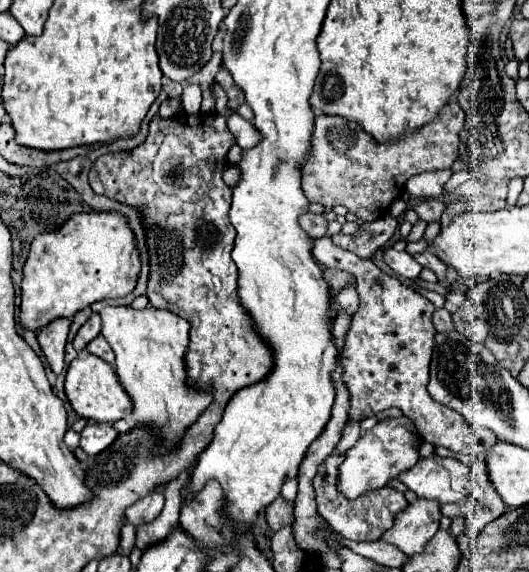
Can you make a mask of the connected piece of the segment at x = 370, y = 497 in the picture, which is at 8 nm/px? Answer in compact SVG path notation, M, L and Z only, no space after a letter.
M329 455L321 465L319 471L313 479L313 487L315 487L315 499L317 499L317 511L323 519L327 519L327 523L331 525L331 529L339 531L345 539L351 541L377 541L395 521L397 513L401 513L403 509L407 509L407 499L401 491L395 491L391 487L383 487L377 491L371 491L359 499L343 499L343 495L337 491L335 487L335 473L337 467L341 465L343 455Z

